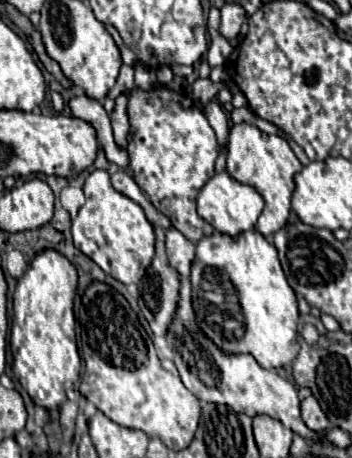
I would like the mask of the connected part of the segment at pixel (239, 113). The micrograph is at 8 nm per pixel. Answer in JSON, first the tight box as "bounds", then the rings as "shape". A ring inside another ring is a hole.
{"bounds":[232,106,286,136],"shape":[[[244,106],[244,108],[234,108],[232,110],[232,122],[234,124],[240,124],[240,122],[248,122],[248,124],[252,124],[252,126],[256,126],[256,128],[260,128],[262,132],[266,132],[266,134],[276,134],[276,136],[286,136],[284,134],[284,130],[282,128],[278,128],[278,126],[274,126],[274,124],[270,124],[270,122],[266,122],[266,120],[262,120],[262,118],[258,118],[248,106]]]}

